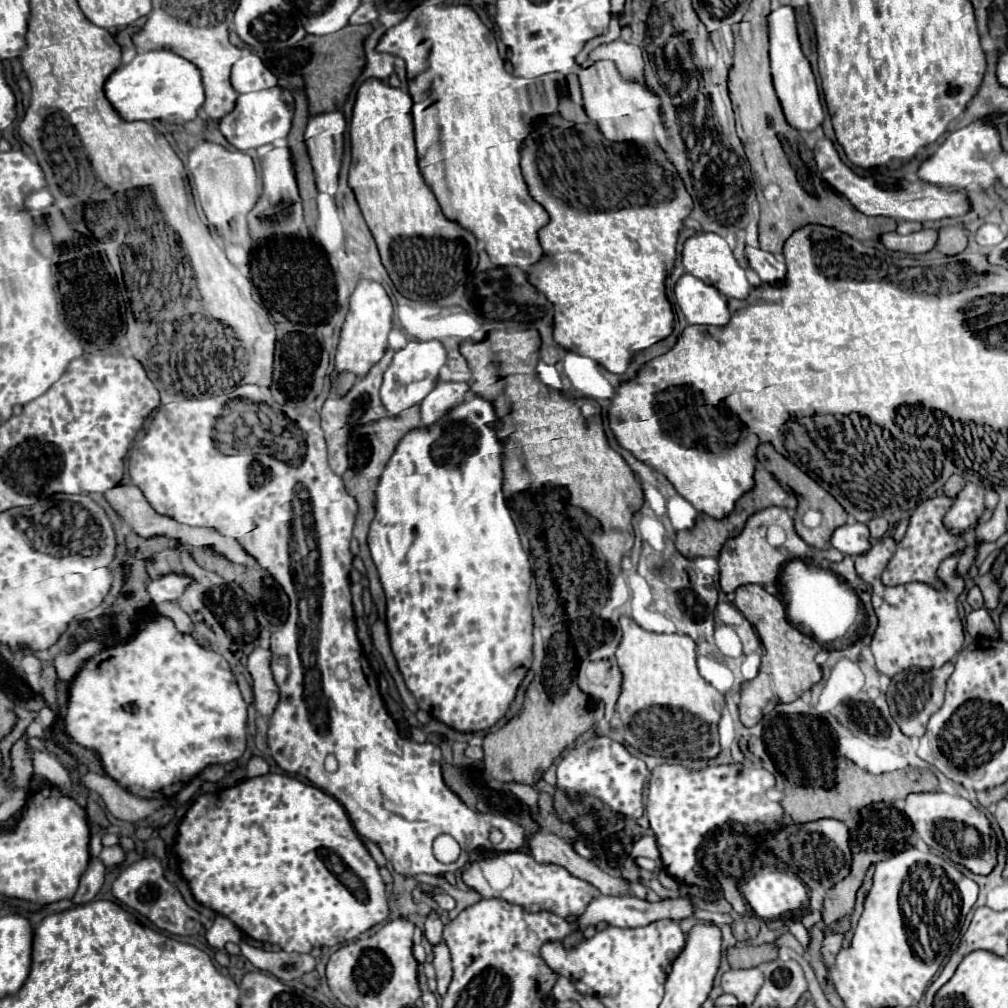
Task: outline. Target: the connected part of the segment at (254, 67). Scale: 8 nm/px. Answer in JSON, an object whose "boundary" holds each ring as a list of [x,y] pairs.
{"boundary":[[[245,50],[243,56],[233,64],[231,70],[231,86],[235,92],[255,92],[277,86],[275,74],[269,72],[269,68],[263,64],[263,60],[253,54],[251,50]]]}

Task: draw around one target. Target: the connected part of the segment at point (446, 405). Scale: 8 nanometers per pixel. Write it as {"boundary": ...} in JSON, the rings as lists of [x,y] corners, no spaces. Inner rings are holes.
{"boundary":[[[437,382],[437,386],[431,390],[431,394],[425,396],[421,402],[421,422],[423,426],[435,424],[443,412],[449,412],[455,408],[455,404],[461,404],[469,392],[469,386],[465,382]]]}

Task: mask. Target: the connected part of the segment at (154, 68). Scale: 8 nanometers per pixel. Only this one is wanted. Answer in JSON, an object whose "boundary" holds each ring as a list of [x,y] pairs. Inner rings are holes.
{"boundary":[[[151,50],[151,52],[139,52],[129,64],[121,64],[105,82],[105,96],[115,108],[115,112],[127,120],[127,122],[151,122],[151,120],[163,120],[167,124],[183,124],[197,116],[197,110],[205,102],[205,90],[201,84],[201,74],[197,66],[193,66],[189,60],[169,52],[169,50]]]}

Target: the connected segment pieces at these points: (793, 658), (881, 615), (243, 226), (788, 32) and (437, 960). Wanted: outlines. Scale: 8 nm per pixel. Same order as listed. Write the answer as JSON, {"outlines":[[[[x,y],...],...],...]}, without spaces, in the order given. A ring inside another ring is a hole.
{"outlines":[[[[747,584],[747,586],[739,586],[735,590],[735,602],[733,602],[739,612],[751,622],[751,626],[755,628],[759,640],[761,640],[761,646],[763,646],[763,656],[761,656],[761,668],[759,668],[759,674],[753,678],[753,680],[747,680],[741,684],[741,702],[739,702],[739,716],[741,716],[741,722],[745,726],[755,726],[763,714],[771,712],[775,708],[775,704],[779,702],[791,702],[795,698],[799,698],[803,692],[807,692],[813,684],[817,684],[821,680],[821,668],[819,664],[815,662],[815,654],[821,650],[821,646],[811,638],[811,636],[805,636],[801,634],[797,628],[793,628],[785,616],[785,608],[781,604],[781,600],[773,594],[769,594],[763,586],[759,584]]],[[[885,536],[863,554],[855,558],[857,574],[873,586],[871,604],[877,614],[877,628],[871,642],[871,652],[875,656],[875,666],[885,676],[895,676],[911,666],[917,668],[941,668],[949,662],[963,646],[963,624],[957,614],[957,596],[963,592],[963,578],[955,574],[957,558],[951,556],[943,560],[937,570],[943,588],[931,588],[923,582],[909,582],[901,586],[885,586],[881,582],[881,572],[895,552],[895,542]]],[[[203,142],[195,146],[189,154],[189,170],[193,174],[197,194],[201,200],[201,208],[211,226],[215,226],[217,234],[231,244],[245,244],[249,240],[247,234],[247,212],[255,206],[261,188],[257,182],[255,166],[251,156],[239,150],[227,150],[213,142]]],[[[781,6],[781,8],[777,8],[777,10],[773,10],[769,14],[767,21],[771,76],[773,76],[773,86],[775,86],[779,102],[781,102],[785,120],[795,130],[813,132],[817,126],[823,124],[823,106],[821,106],[817,84],[815,84],[815,76],[811,72],[811,64],[809,64],[809,60],[801,52],[793,8],[791,6]]],[[[443,940],[433,946],[433,966],[435,966],[435,972],[437,972],[437,992],[439,992],[439,996],[443,996],[447,992],[447,986],[449,986],[451,974],[453,974],[449,948]]]]}

